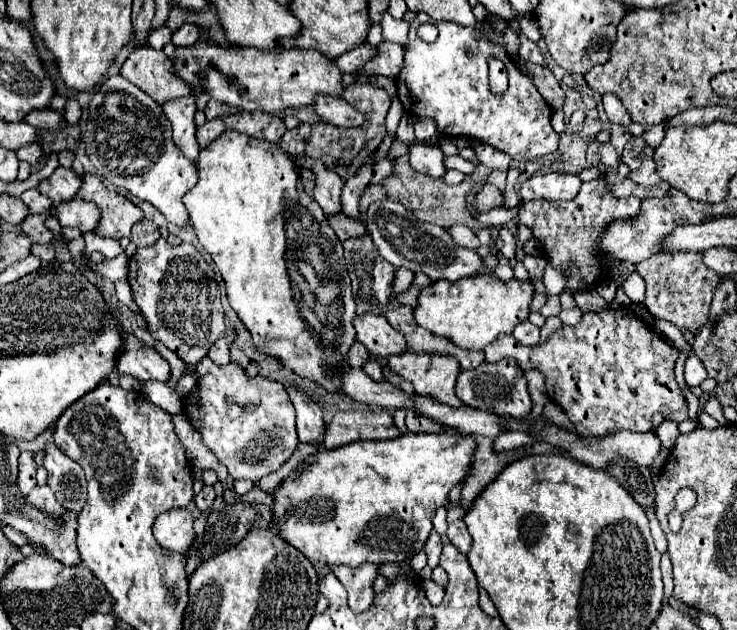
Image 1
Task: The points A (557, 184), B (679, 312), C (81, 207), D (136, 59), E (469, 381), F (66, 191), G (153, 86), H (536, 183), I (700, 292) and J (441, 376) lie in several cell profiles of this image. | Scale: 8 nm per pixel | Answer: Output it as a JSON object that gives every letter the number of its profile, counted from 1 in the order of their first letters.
{"A":1,"B":2,"C":3,"D":4,"E":5,"F":6,"G":4,"H":1,"I":2,"J":7}

